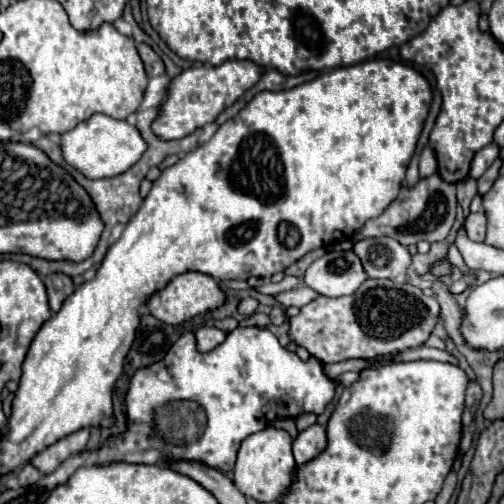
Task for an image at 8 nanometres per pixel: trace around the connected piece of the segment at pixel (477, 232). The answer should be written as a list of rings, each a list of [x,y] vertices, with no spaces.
[[[480,208],[476,214],[470,214],[466,218],[466,232],[468,232],[468,238],[474,240],[474,242],[484,242],[484,236],[486,236],[486,214],[484,214],[484,208]]]

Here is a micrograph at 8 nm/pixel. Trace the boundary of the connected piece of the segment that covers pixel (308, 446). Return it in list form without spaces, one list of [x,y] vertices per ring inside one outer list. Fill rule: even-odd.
[[[314,424],[294,438],[292,452],[296,458],[296,464],[304,464],[312,460],[316,454],[320,454],[326,448],[326,430],[320,424]]]

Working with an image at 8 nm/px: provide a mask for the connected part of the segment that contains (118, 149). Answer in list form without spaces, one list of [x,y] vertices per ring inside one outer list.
[[[94,114],[92,118],[78,124],[74,130],[62,136],[62,154],[64,160],[80,170],[86,178],[112,178],[126,172],[134,166],[144,150],[148,148],[146,140],[140,136],[136,126],[130,126],[126,120],[116,120],[106,114]]]

